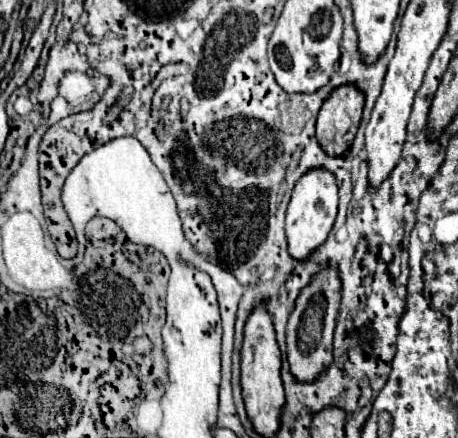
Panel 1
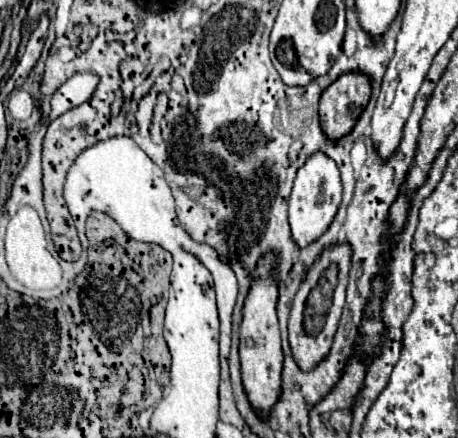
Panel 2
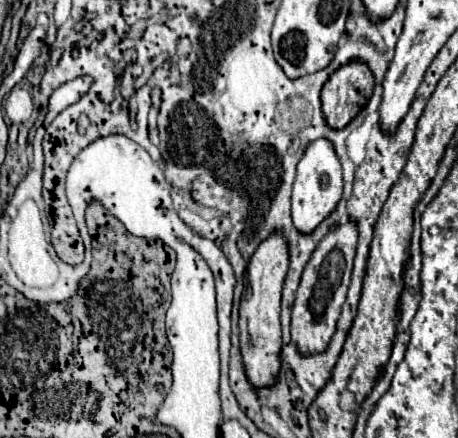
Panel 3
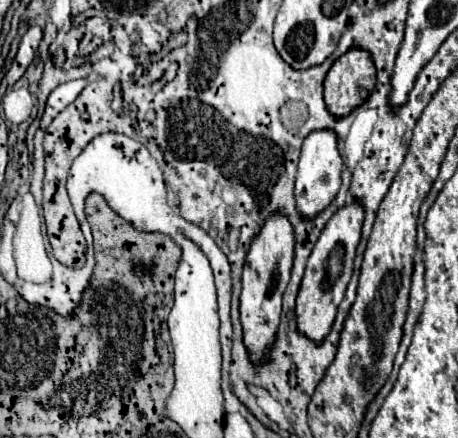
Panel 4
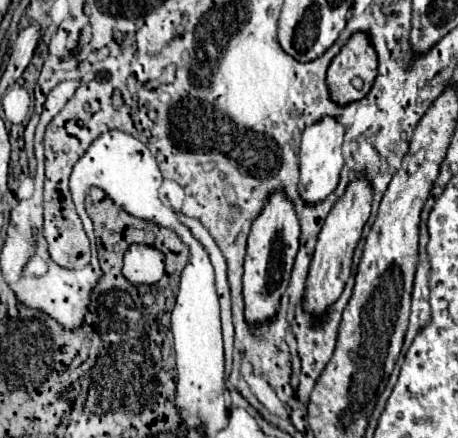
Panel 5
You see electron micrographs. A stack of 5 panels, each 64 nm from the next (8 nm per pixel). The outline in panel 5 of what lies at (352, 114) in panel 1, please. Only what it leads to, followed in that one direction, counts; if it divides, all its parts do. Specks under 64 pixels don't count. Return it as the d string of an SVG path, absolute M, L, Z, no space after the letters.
M354 32L328 68L326 82L330 86L332 100L348 104L364 98L376 78L376 66L378 60L370 34Z

